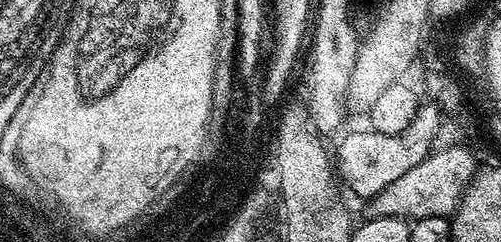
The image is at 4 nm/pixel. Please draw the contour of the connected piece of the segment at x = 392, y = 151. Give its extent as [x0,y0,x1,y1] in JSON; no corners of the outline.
[333,106,441,198]

